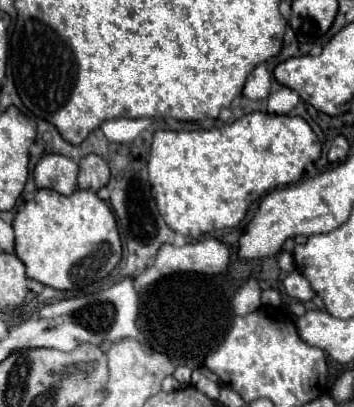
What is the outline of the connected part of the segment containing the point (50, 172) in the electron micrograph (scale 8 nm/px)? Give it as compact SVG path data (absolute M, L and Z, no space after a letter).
M61 154L43 156L35 166L35 184L37 188L51 188L59 194L73 194L77 190L79 166Z

